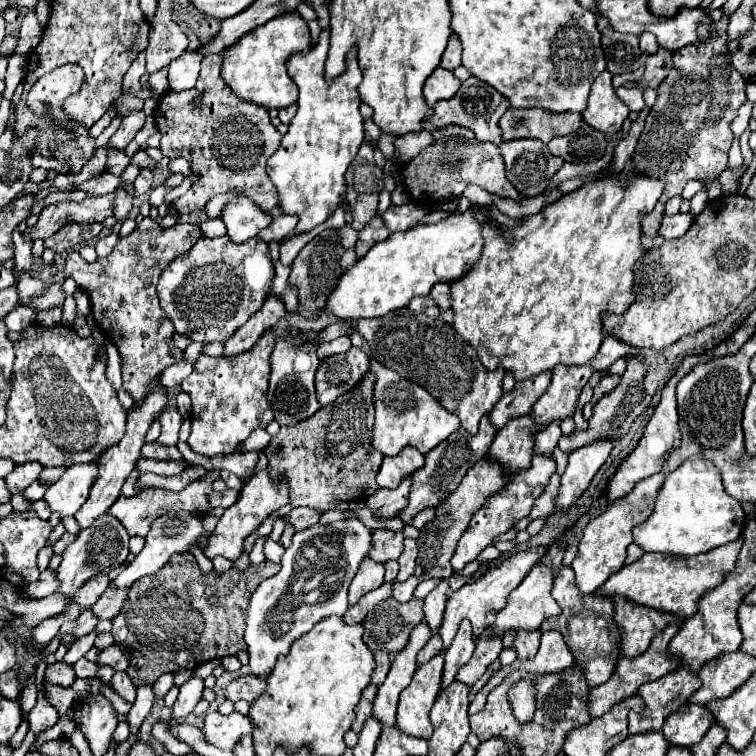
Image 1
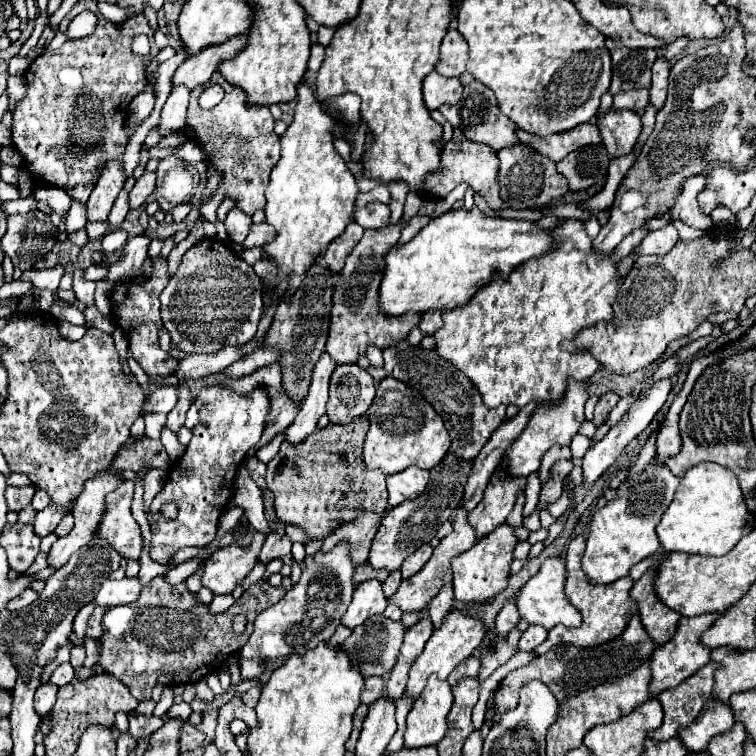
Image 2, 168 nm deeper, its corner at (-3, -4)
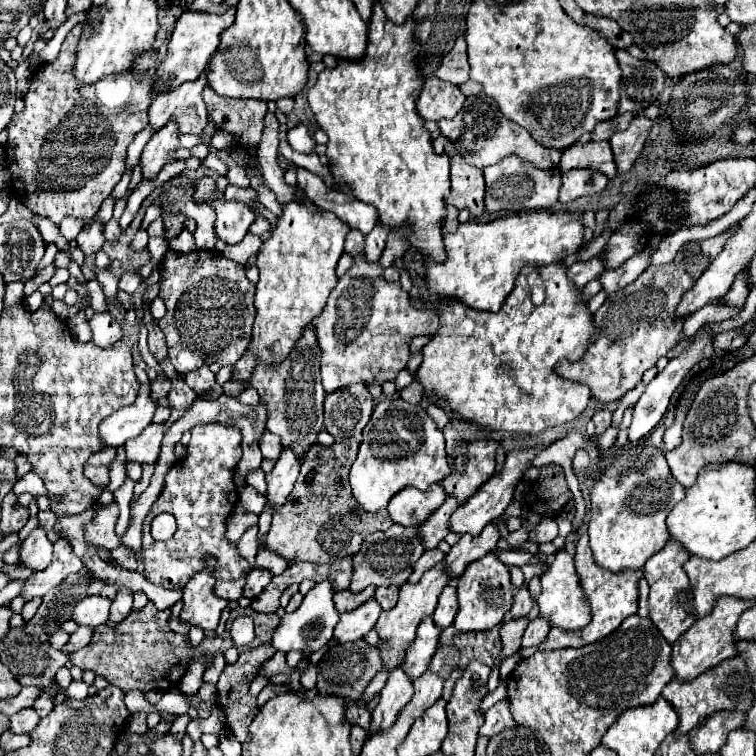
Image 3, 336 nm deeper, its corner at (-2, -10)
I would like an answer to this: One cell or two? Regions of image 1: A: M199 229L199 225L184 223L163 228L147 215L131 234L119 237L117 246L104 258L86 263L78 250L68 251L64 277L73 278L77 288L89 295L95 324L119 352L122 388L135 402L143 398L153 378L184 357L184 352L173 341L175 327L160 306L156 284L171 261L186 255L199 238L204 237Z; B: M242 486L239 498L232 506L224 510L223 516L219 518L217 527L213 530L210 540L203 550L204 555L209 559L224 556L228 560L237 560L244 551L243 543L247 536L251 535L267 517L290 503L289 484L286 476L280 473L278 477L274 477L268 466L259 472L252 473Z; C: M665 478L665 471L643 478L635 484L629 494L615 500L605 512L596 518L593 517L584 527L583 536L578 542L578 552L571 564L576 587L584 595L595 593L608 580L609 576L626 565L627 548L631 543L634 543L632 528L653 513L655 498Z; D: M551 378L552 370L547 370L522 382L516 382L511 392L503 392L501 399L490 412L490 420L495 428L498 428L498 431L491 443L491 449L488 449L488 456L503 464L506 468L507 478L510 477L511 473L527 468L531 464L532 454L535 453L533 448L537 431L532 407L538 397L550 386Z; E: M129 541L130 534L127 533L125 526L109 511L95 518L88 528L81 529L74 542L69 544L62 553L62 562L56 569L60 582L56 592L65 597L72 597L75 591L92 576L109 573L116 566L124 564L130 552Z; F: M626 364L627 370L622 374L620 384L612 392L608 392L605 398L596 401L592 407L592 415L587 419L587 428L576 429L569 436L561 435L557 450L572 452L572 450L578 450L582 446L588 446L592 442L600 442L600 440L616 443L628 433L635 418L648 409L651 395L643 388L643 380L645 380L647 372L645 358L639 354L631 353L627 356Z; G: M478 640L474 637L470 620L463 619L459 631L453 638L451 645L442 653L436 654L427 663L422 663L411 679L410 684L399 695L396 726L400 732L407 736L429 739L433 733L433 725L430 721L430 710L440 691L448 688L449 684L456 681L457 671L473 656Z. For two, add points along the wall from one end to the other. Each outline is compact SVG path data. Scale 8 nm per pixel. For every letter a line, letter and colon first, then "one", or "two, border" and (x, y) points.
A: one
B: one
C: one
D: two, border (531, 413), (513, 416), (498, 429)
E: one
F: one
G: two, border (443, 652), (442, 671), (440, 690)

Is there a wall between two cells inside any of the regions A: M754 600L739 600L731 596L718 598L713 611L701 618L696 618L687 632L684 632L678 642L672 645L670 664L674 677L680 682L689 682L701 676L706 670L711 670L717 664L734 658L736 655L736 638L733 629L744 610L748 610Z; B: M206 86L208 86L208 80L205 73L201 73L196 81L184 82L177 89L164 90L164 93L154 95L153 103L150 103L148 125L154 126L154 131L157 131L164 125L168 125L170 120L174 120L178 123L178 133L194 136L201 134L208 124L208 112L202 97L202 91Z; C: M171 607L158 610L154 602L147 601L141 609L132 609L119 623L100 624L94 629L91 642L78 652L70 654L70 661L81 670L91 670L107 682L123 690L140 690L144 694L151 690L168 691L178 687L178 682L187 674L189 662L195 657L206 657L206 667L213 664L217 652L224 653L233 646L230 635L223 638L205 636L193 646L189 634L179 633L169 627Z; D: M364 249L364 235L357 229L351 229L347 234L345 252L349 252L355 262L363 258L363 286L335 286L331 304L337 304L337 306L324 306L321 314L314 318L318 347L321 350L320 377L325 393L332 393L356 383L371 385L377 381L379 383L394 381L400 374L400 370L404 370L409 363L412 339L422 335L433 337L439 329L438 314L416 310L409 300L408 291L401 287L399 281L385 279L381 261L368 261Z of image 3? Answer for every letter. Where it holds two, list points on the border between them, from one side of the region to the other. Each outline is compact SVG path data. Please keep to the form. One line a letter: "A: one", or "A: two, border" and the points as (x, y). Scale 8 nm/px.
A: one
B: one
C: one
D: one

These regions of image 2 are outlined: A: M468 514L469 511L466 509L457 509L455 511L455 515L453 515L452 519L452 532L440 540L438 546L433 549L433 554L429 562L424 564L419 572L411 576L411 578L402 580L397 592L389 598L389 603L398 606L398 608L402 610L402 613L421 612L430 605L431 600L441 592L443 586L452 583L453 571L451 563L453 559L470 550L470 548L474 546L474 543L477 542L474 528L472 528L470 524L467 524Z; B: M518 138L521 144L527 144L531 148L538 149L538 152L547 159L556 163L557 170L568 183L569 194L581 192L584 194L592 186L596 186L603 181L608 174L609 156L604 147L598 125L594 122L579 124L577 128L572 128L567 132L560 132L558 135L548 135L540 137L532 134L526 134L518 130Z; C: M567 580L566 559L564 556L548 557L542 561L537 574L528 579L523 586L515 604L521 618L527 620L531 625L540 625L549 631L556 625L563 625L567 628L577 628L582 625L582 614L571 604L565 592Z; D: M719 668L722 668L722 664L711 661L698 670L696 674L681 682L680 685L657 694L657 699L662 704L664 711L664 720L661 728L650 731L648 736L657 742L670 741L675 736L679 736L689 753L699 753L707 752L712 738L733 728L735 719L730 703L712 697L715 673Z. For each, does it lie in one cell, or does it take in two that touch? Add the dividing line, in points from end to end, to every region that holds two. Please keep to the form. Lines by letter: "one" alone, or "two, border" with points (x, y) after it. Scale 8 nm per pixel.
A: one
B: two, border (602, 143), (578, 147), (556, 163)
C: one
D: two, border (711, 697), (705, 702), (703, 708), (693, 720), (683, 727), (677, 735)

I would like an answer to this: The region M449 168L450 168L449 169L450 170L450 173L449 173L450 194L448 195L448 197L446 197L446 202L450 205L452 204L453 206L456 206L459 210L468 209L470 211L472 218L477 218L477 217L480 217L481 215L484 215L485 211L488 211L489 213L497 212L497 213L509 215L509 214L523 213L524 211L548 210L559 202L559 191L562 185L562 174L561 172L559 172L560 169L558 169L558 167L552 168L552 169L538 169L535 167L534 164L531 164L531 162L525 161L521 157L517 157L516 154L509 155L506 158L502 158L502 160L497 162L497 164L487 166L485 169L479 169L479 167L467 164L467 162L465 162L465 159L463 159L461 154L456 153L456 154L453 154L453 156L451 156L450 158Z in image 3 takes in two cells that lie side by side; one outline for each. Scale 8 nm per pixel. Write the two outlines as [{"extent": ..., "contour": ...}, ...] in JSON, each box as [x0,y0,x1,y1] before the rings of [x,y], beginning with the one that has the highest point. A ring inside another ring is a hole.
[{"extent":[446,154,486,218],"contour":[[[461,154],[450,158],[450,194],[446,202],[459,210],[468,209],[472,218],[484,215],[486,182],[483,169],[465,162]]]},{"extent":[483,154,562,214],"contour":[[[516,154],[502,158],[483,169],[486,182],[485,207],[489,213],[519,214],[524,211],[548,210],[559,202],[562,174],[558,167],[538,169]]]}]

